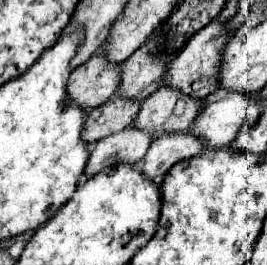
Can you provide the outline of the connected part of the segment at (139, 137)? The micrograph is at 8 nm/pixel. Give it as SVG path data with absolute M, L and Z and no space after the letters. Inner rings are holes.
M134 124L118 134L110 134L108 138L94 142L90 146L90 158L86 164L86 176L94 176L106 166L114 166L118 162L140 162L148 152L154 136L146 130L136 128Z

